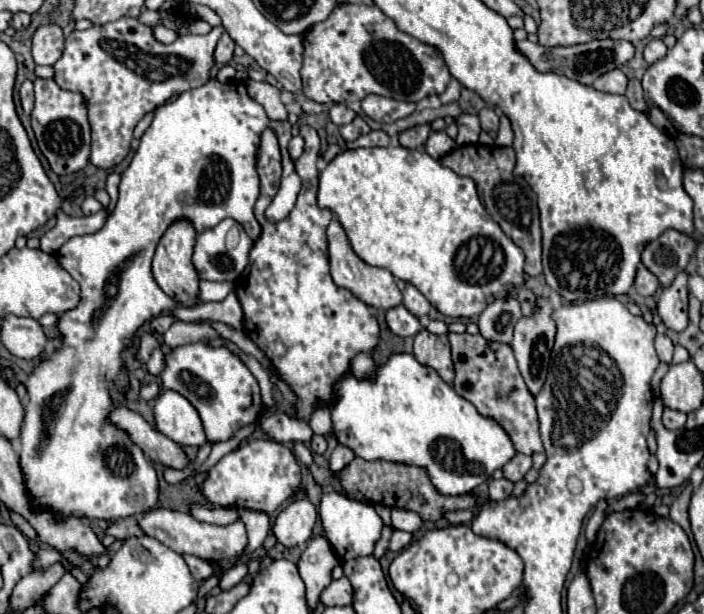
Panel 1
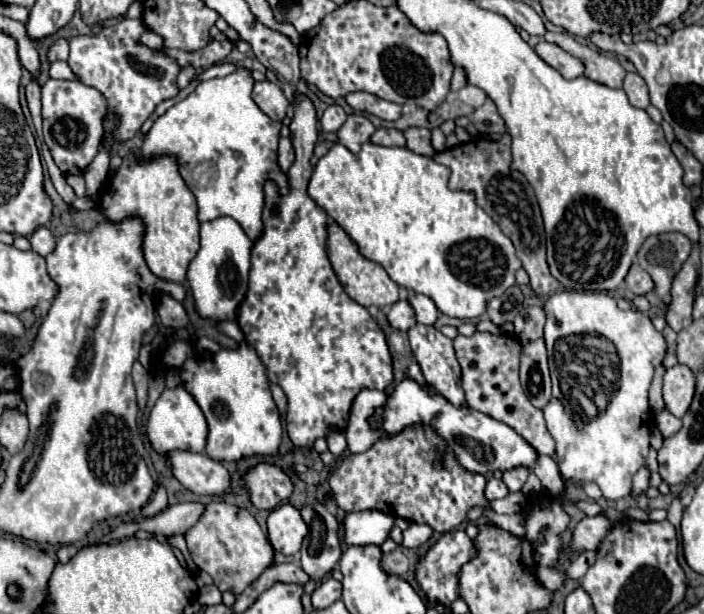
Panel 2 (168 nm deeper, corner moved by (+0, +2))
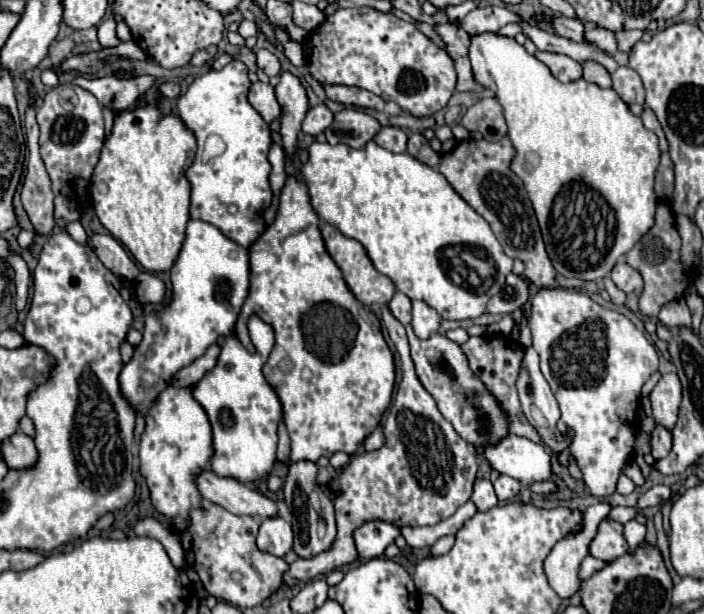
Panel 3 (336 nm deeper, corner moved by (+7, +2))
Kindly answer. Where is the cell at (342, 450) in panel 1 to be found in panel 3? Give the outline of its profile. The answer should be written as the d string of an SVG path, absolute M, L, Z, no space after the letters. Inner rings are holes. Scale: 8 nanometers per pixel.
M377 427L377 431L373 431L367 439L365 439L365 451L377 451L381 449L385 443L385 437L383 437L383 429Z

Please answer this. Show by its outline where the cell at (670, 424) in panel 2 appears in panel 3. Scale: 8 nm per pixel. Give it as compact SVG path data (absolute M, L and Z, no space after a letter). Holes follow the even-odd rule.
M657 427L653 431L653 449L651 449L651 455L655 461L667 457L671 451L671 433L663 427Z

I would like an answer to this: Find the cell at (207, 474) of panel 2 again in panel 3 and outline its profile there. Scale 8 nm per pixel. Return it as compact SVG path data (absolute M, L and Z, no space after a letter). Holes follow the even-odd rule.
M205 469L197 477L197 487L203 499L221 505L223 509L235 515L251 515L251 517L275 517L279 513L277 503L247 485L235 479L223 479L213 475L211 469Z

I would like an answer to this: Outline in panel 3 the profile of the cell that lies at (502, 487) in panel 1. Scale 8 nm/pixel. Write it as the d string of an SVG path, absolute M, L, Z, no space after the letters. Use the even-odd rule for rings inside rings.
M477 479L475 481L471 501L477 505L477 511L489 511L495 505L499 505L499 501L495 497L495 491L493 491L493 485L491 485L489 479Z

